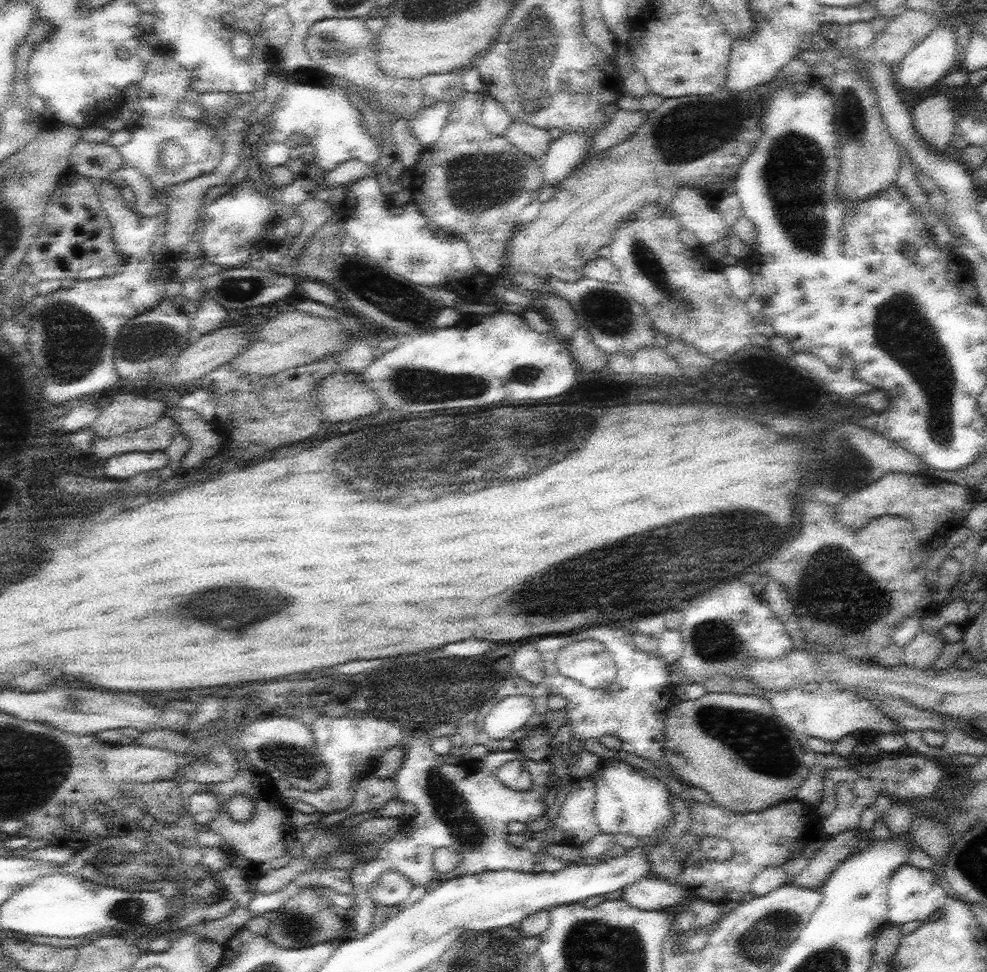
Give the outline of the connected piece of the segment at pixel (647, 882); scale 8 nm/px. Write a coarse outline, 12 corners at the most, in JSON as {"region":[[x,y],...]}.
{"region":[[650,876],[618,892],[640,910],[672,910],[686,886]]}

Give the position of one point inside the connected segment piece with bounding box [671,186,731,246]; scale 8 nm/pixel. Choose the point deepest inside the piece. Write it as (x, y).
(694, 212)

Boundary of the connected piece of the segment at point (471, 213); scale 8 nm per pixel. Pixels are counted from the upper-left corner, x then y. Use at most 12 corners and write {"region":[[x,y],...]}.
{"region":[[467,67],[419,79],[448,109],[410,170],[436,238],[503,275],[520,212],[545,185],[483,121]]}

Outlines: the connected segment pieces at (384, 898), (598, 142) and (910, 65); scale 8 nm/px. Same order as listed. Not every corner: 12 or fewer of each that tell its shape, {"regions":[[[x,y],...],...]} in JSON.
{"regions":[[[399,870],[384,872],[372,884],[371,899],[396,907],[414,887]],[[618,109],[584,159],[630,138],[648,112]],[[943,22],[900,64],[902,89],[930,88],[956,66]]]}

